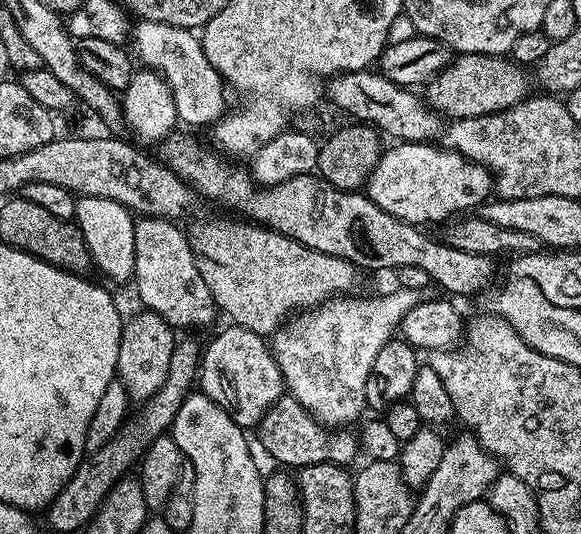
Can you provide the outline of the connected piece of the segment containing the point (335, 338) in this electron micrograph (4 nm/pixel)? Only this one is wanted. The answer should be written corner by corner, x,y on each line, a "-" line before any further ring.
395,288
395,293
390,293
387,297
358,297
359,295
339,295
331,300
324,302
323,305
312,309
299,312
293,319
287,320
286,324
273,334
272,352
276,363
282,372
282,379
285,388
288,390
289,396
295,397
305,409
313,415
318,421
322,422
326,427
350,427
353,421
361,415
362,409
367,408
366,404
366,384
368,383
368,375
373,373
374,364
376,363
376,355
380,355
380,347
384,347
384,343
388,343
399,332
402,317
412,307
416,307
424,299
422,293
417,293
411,289

